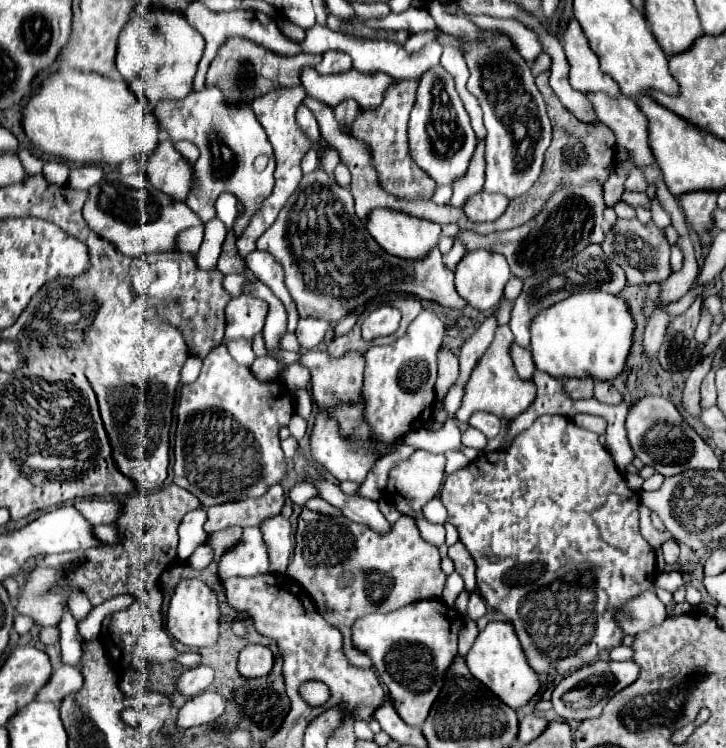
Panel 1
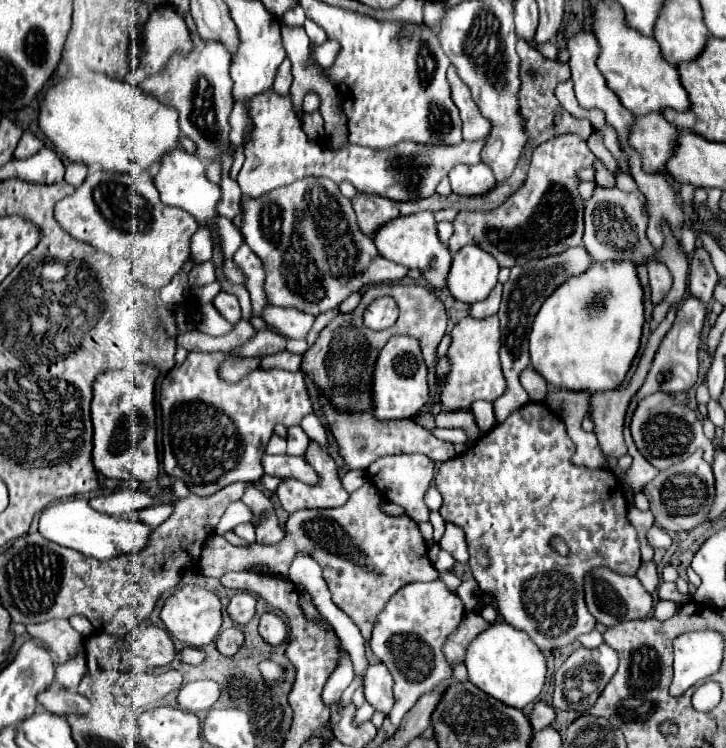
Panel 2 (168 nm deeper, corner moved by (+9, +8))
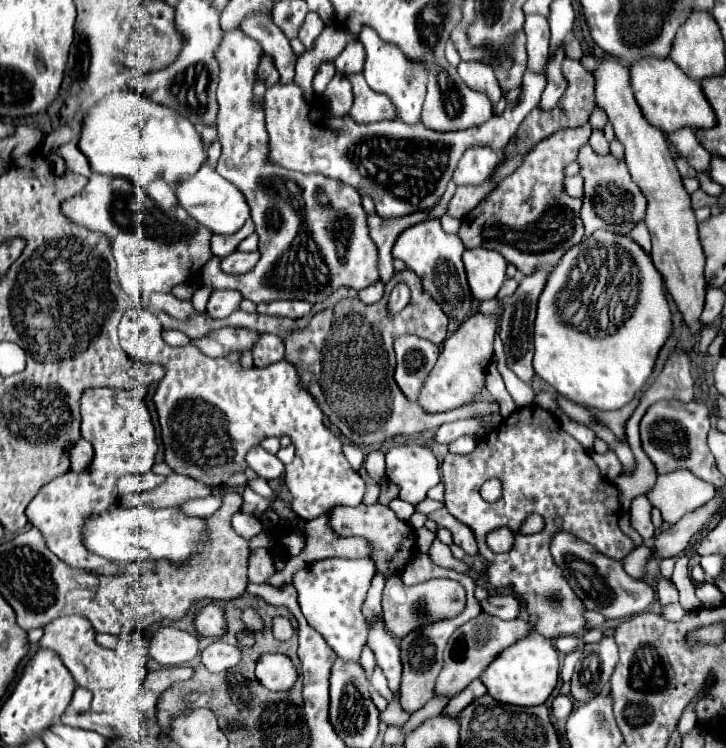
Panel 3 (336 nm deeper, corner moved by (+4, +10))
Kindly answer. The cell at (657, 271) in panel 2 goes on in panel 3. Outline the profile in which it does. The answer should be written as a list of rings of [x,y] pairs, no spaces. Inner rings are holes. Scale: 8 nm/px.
[[[639,222],[639,224],[633,228],[631,238],[633,238],[633,240],[635,240],[647,254],[651,252],[651,236],[649,236],[649,232],[647,232],[647,228],[645,228],[643,222]]]

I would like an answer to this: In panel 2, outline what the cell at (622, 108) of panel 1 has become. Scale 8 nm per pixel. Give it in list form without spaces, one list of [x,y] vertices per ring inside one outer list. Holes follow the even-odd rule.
[[[660,112],[636,118],[636,132],[632,132],[632,144],[644,152],[644,164],[652,170],[664,170],[670,160],[680,130],[668,122]]]

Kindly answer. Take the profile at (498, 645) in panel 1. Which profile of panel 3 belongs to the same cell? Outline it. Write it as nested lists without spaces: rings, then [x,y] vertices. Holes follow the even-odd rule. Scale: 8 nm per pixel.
[[[529,634],[529,638],[521,638],[513,646],[507,646],[481,674],[481,682],[487,686],[489,694],[505,704],[515,706],[537,706],[543,704],[559,678],[559,652],[553,642],[543,638],[541,634]]]

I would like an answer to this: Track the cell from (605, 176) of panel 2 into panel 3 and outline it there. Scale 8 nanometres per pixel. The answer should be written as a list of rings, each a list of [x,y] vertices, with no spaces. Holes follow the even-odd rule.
[[[593,130],[591,138],[589,138],[589,144],[593,146],[593,150],[597,150],[597,154],[609,154],[609,144],[607,144],[607,140],[603,138],[603,132]]]

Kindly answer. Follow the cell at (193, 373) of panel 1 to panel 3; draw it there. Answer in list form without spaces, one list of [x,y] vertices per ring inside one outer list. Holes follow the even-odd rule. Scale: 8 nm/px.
[[[165,330],[163,340],[169,346],[187,346],[187,344],[191,344],[191,338],[187,338],[183,332],[177,332],[177,330]]]

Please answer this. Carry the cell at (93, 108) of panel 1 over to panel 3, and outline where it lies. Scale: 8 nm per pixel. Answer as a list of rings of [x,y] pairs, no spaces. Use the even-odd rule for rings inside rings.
[[[133,88],[113,90],[105,94],[101,100],[97,100],[95,104],[85,108],[85,114],[81,118],[79,150],[89,158],[93,172],[105,176],[129,178],[137,186],[147,186],[157,178],[165,180],[171,186],[177,186],[181,178],[195,174],[199,166],[205,162],[205,148],[201,144],[201,136],[197,134],[195,126],[185,116],[177,114],[173,108],[157,104],[151,98],[137,94]]]

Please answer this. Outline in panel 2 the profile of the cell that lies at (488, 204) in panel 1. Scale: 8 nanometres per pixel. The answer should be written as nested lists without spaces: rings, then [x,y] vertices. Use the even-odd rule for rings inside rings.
[[[460,164],[454,166],[448,174],[450,184],[452,184],[452,192],[462,194],[462,196],[476,196],[476,194],[484,194],[488,190],[494,188],[494,174],[486,164]]]

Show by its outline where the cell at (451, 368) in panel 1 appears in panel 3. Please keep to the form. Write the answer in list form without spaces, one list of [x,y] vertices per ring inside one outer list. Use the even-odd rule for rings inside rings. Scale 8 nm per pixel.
[[[413,270],[395,272],[393,284],[403,282],[411,290],[411,302],[397,314],[385,314],[387,296],[379,302],[365,306],[361,300],[341,300],[333,308],[317,312],[305,330],[289,334],[285,342],[285,358],[297,366],[305,388],[317,398],[323,414],[351,440],[351,444],[379,444],[395,434],[413,434],[427,428],[439,428],[445,422],[473,418],[485,412],[497,412],[497,404],[475,400],[461,408],[425,414],[419,404],[409,402],[393,380],[395,354],[393,342],[403,334],[415,334],[437,342],[447,336],[449,316],[437,306],[437,302],[423,290],[421,278]]]

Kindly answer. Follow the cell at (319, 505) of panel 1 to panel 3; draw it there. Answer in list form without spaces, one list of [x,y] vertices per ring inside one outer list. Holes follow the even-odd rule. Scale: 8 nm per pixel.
[[[135,308],[135,310],[127,310],[119,322],[119,340],[121,340],[121,348],[137,362],[159,362],[167,368],[167,374],[165,378],[159,382],[159,388],[153,396],[153,402],[155,402],[155,408],[157,408],[157,414],[159,414],[159,424],[161,424],[161,438],[163,438],[163,444],[165,444],[165,462],[169,464],[169,468],[177,474],[185,474],[189,478],[197,478],[199,482],[209,482],[209,486],[213,488],[225,488],[227,486],[227,480],[239,472],[245,472],[247,468],[247,462],[245,462],[245,454],[253,448],[253,446],[259,446],[265,438],[271,438],[271,436],[289,436],[291,441],[296,446],[295,459],[292,463],[285,466],[285,485],[291,492],[291,510],[303,518],[303,520],[313,520],[317,516],[323,516],[327,514],[331,508],[339,506],[339,504],[345,504],[345,506],[357,506],[361,504],[361,498],[365,494],[365,480],[351,468],[351,464],[345,460],[343,452],[341,452],[341,446],[343,442],[331,432],[331,428],[325,424],[325,416],[321,412],[321,408],[317,406],[315,398],[305,390],[305,386],[301,386],[301,374],[297,374],[295,366],[291,362],[275,362],[271,364],[269,368],[251,368],[251,370],[241,370],[235,366],[237,362],[237,354],[229,354],[225,358],[209,358],[205,354],[201,354],[201,350],[197,350],[197,346],[189,344],[185,348],[171,348],[163,342],[161,334],[159,334],[159,320],[155,314],[151,314],[149,310],[143,310],[143,308]]]

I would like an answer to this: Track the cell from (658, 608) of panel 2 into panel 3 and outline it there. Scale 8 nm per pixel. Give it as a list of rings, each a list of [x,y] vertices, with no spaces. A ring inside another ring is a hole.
[[[669,604],[669,606],[661,606],[661,612],[659,612],[663,618],[671,620],[671,622],[677,622],[683,618],[685,610],[681,608],[681,604]]]

